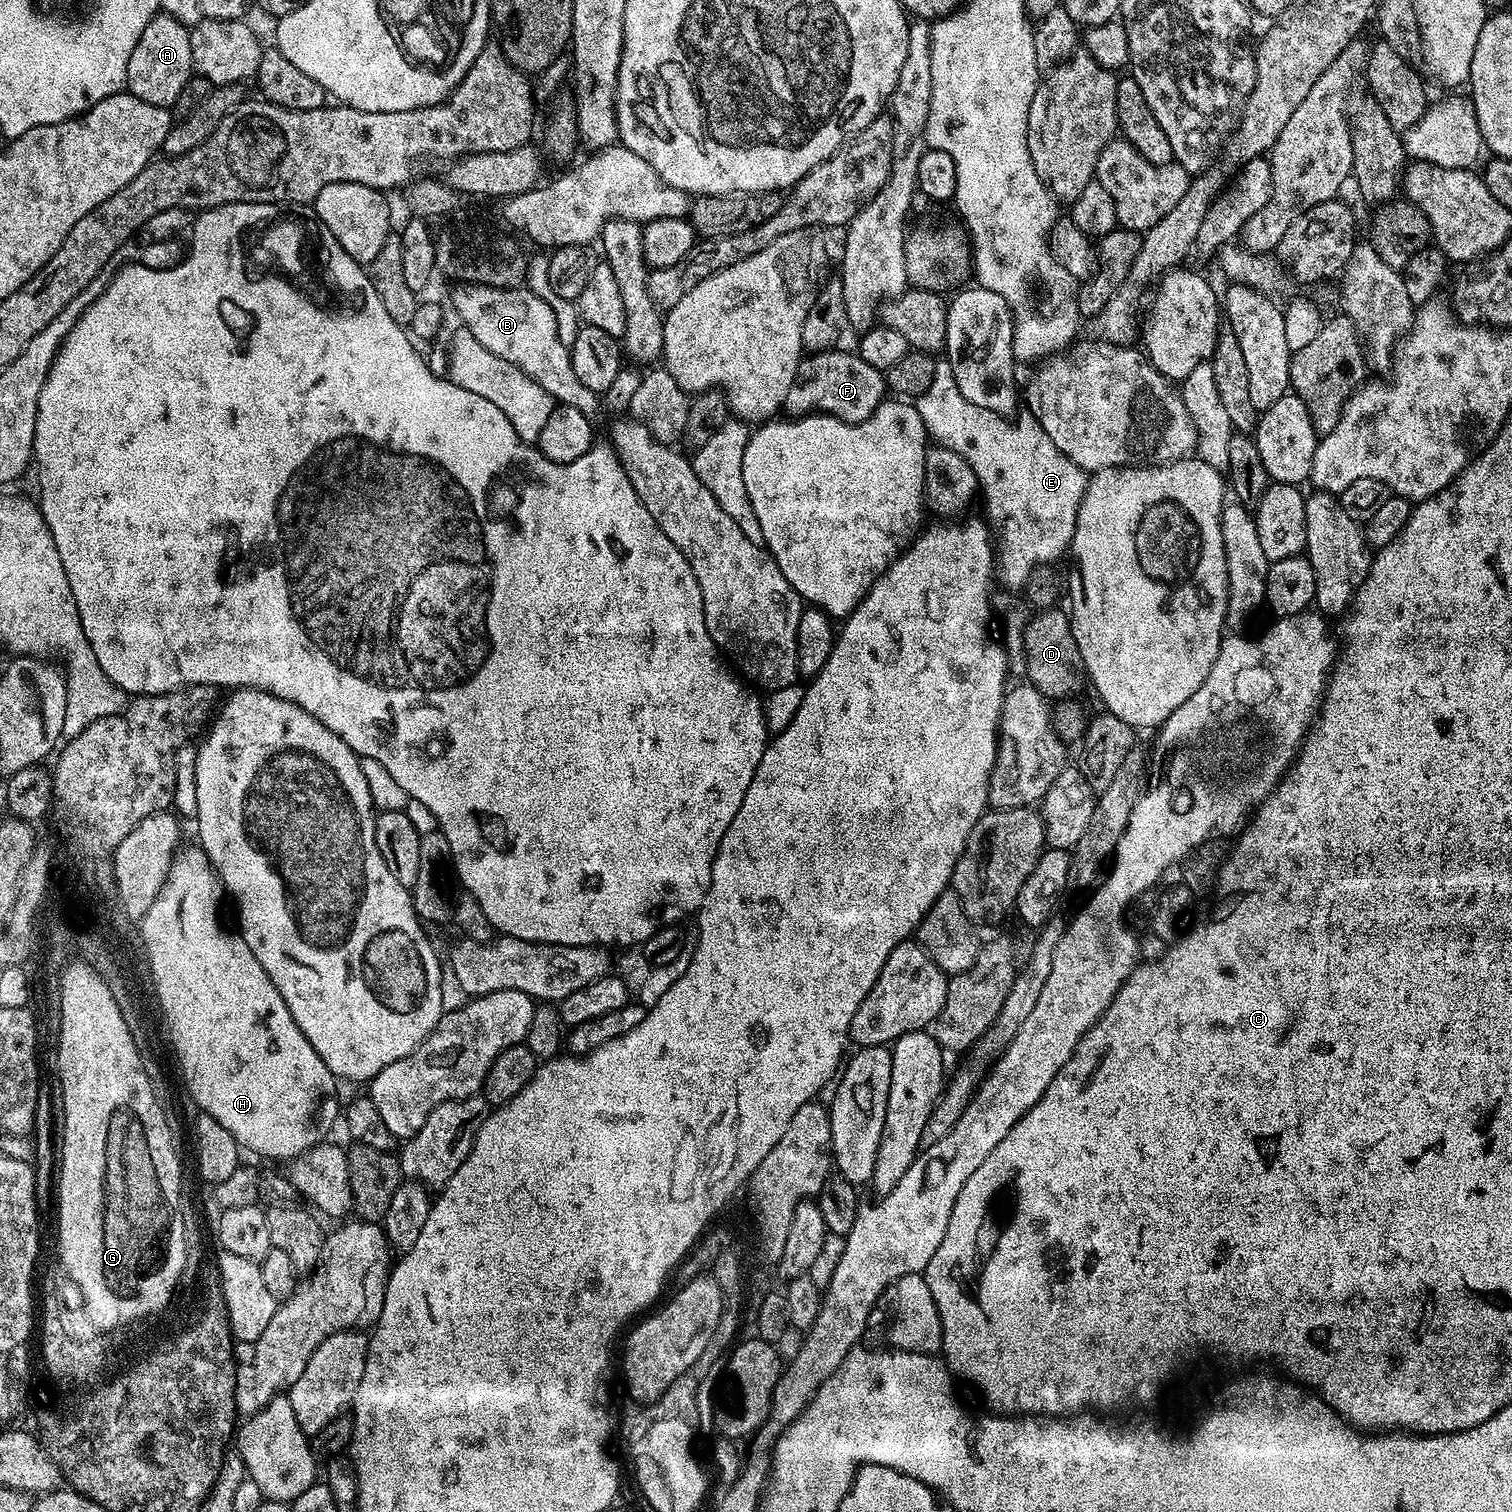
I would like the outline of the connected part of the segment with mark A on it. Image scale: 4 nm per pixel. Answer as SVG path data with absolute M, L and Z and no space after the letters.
M157 14L142 30L142 38L130 56L127 91L159 108L171 109L176 105L186 82L194 75L190 32L176 19L172 14Z

